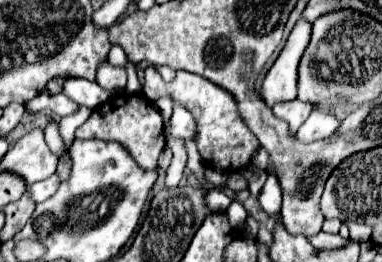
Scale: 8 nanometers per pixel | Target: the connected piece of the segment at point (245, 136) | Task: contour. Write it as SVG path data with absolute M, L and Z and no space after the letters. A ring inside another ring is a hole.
M154 66L146 68L146 84L144 94L150 100L156 100L158 96L172 96L176 102L180 102L184 108L188 108L196 120L196 146L204 160L204 164L212 168L220 168L226 172L236 172L238 168L246 166L252 156L258 152L260 142L250 132L250 128L244 124L244 120L238 116L234 98L222 90L220 86L212 84L210 80L204 80L198 74L190 72L176 72L176 78L168 84L164 84L160 72Z

